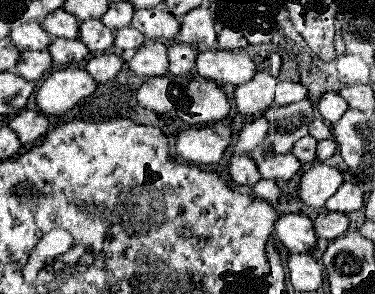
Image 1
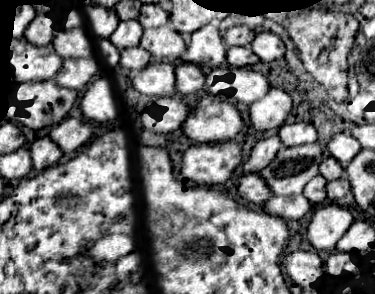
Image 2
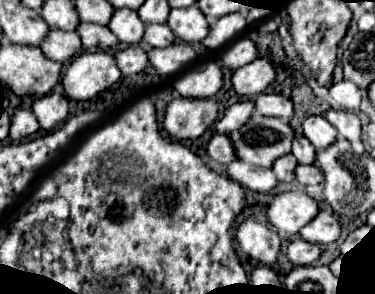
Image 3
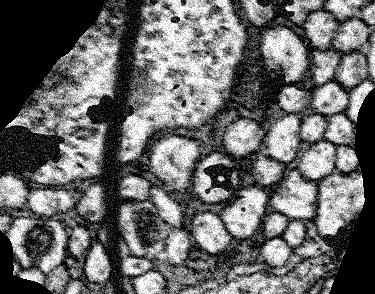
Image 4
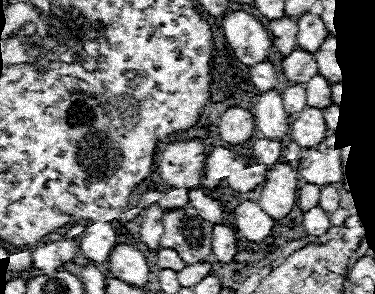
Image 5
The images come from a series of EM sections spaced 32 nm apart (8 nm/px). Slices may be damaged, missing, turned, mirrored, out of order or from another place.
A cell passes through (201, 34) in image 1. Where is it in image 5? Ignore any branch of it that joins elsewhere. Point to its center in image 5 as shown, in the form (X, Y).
(319, 164)

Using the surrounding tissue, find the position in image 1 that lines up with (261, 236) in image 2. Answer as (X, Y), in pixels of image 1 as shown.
(243, 220)

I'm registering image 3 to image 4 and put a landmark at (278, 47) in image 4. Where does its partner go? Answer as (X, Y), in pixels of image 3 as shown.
(83, 83)

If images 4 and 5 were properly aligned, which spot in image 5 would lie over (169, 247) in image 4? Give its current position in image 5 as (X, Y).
(217, 249)

